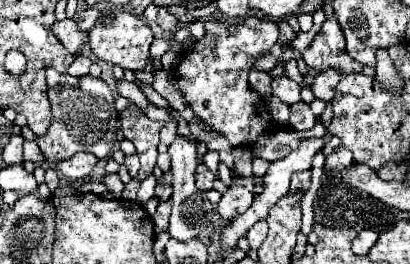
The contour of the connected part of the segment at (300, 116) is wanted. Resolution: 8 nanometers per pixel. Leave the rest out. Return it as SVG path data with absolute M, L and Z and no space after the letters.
M295 102L291 104L291 118L289 118L289 124L295 128L295 130L311 130L315 126L317 118L315 114L311 112L309 104L305 102Z

